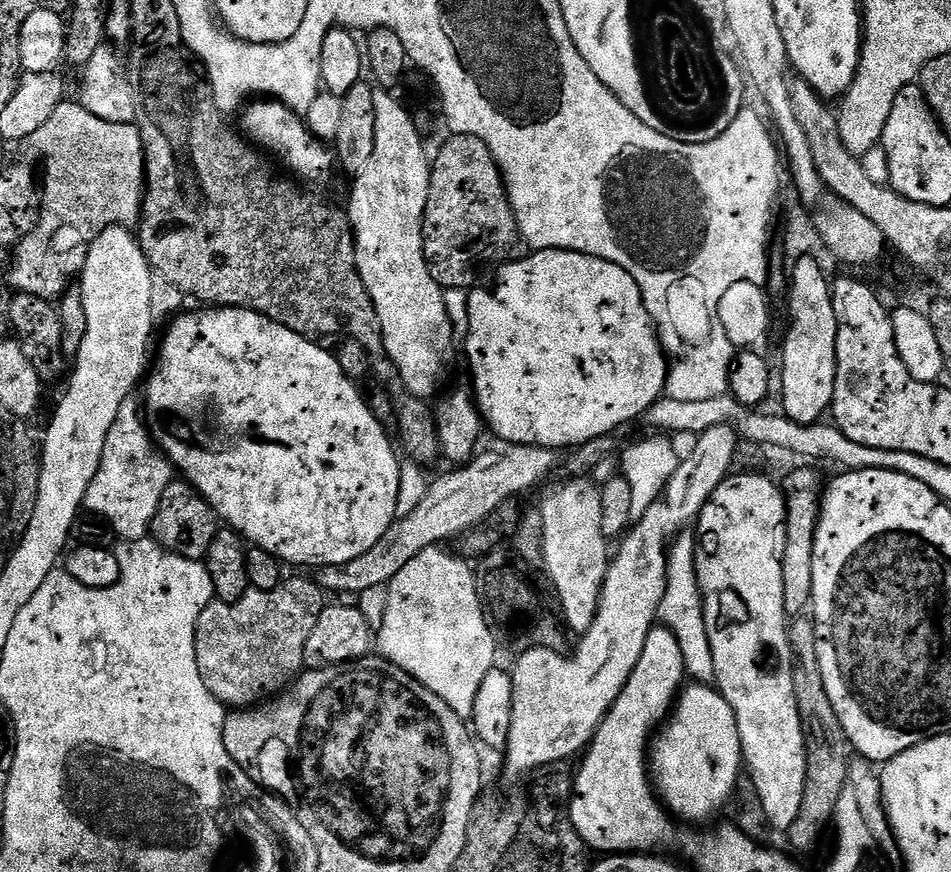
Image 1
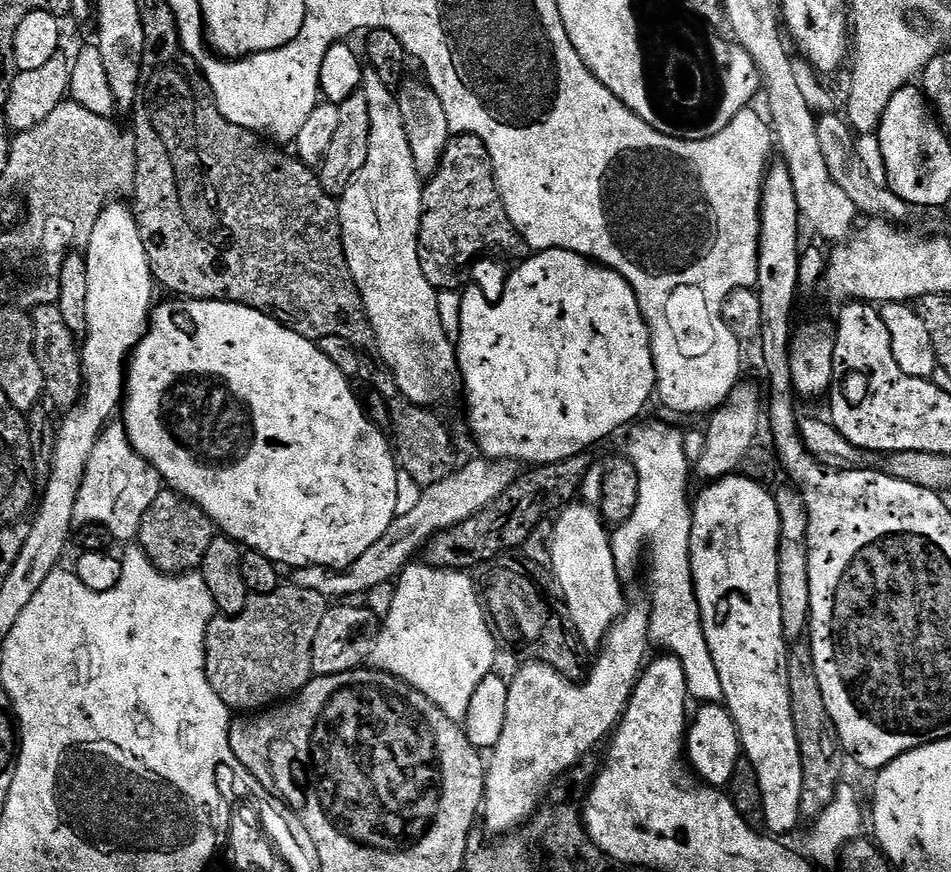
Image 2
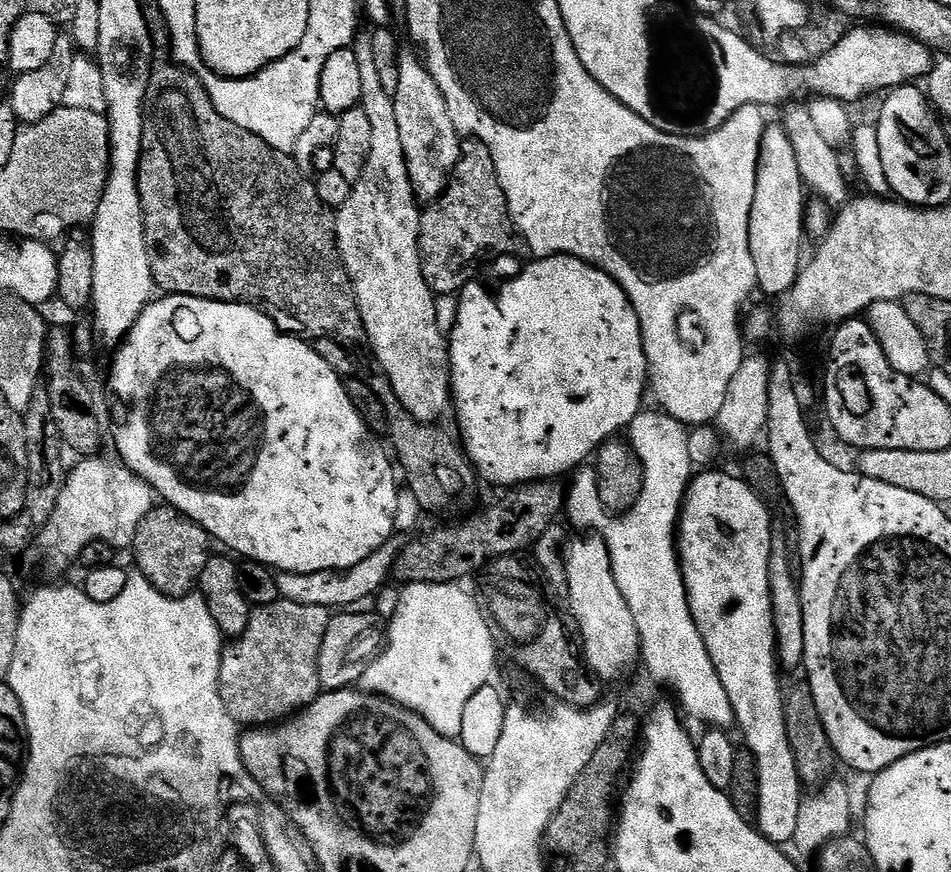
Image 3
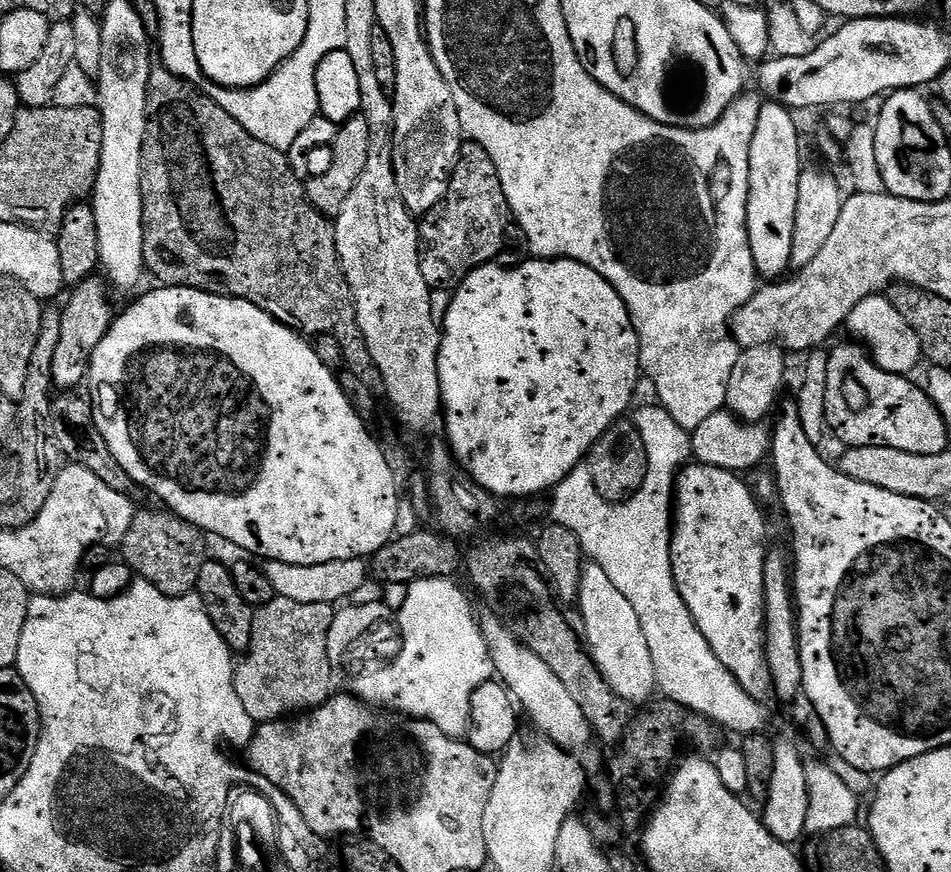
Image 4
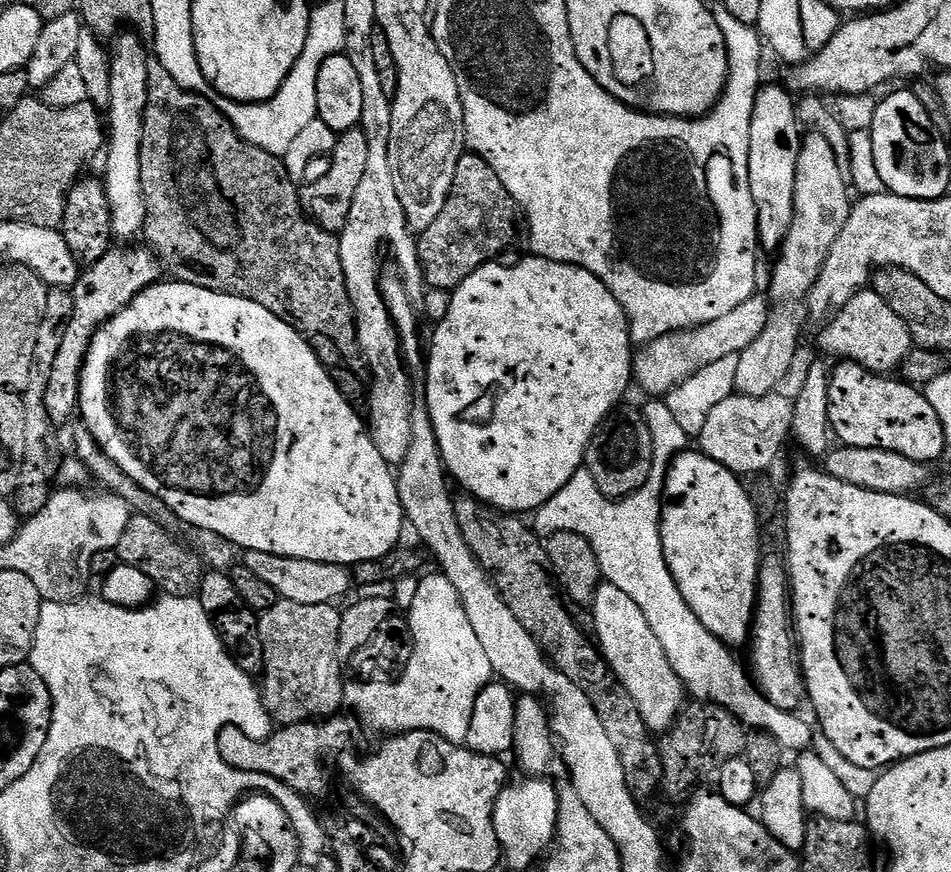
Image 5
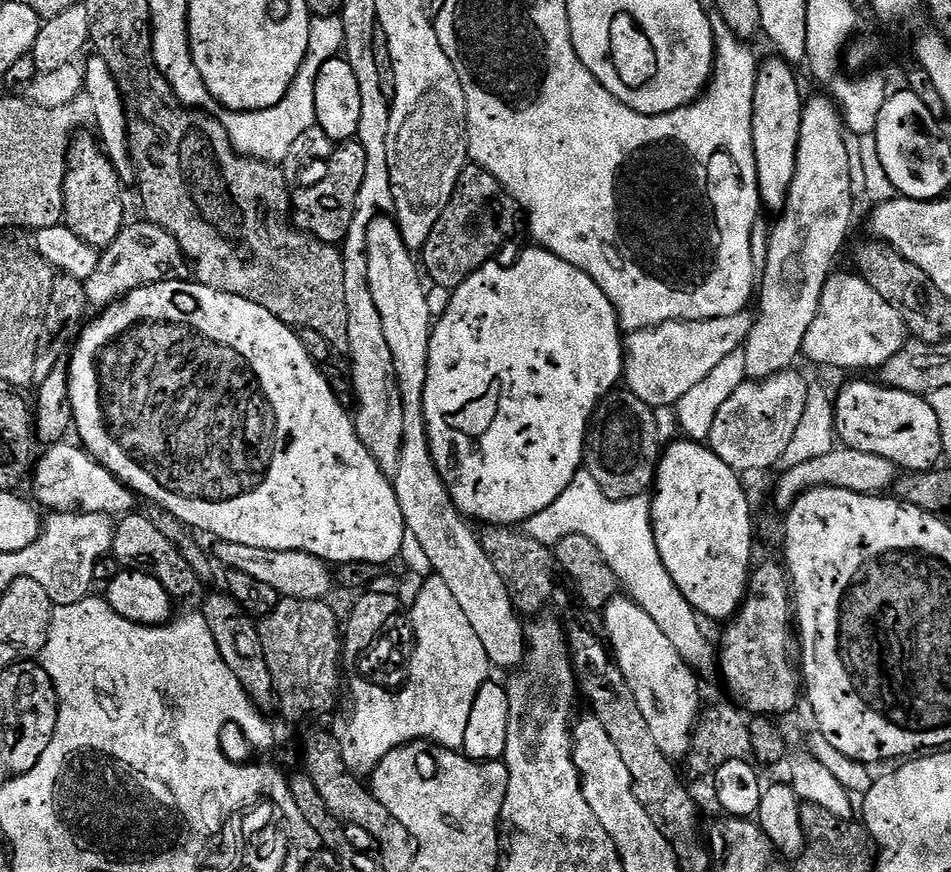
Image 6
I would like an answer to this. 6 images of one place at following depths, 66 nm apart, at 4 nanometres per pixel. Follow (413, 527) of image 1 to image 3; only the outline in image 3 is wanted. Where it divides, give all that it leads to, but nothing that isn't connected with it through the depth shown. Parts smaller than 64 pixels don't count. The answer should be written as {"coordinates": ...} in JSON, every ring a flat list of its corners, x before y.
{"coordinates":[[393,538,386,541,378,551,370,554,370,558,362,558,362,562,358,562,358,566,350,566,334,572,311,572,310,574,281,572,276,578,281,597,303,604,322,606,329,610,340,610,345,606,350,606,358,598,364,598,367,595,375,596,381,588,389,583,392,576,396,555,402,547,401,541,398,542,398,540]]}

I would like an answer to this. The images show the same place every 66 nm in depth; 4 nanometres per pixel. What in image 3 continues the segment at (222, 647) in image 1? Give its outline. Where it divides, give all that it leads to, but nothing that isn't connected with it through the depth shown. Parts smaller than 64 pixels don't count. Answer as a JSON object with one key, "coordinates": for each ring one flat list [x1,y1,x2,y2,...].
{"coordinates":[[283,598,272,604,259,605,253,611,246,630,231,642,225,643,220,659,220,692,237,721,244,723,245,720,248,726,267,726,299,712,320,695,320,651,322,638,326,638,326,626,332,617,333,613,322,606]]}

